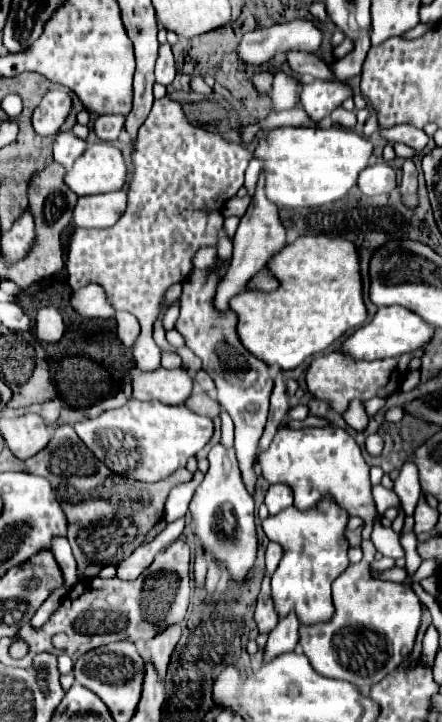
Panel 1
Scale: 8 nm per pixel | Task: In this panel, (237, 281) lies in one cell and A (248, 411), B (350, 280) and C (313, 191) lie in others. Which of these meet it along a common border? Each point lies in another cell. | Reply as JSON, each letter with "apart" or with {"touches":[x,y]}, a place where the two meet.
{"A":{"touches":[214,294]},"B":{"touches":[276,252]},"C":{"touches":[266,197]}}

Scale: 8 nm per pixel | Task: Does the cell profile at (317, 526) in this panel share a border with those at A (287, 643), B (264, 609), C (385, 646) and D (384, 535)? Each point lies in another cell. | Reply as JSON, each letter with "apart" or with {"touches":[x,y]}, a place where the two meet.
{"A":{"touches":[296,615]},"B":{"touches":[274,604]},"C":{"touches":[331,600]},"D":"apart"}

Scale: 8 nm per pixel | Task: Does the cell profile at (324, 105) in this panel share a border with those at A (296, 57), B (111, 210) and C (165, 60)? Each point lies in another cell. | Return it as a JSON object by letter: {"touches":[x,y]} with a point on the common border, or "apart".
{"A":{"touches":[322,79]},"B":"apart","C":"apart"}

